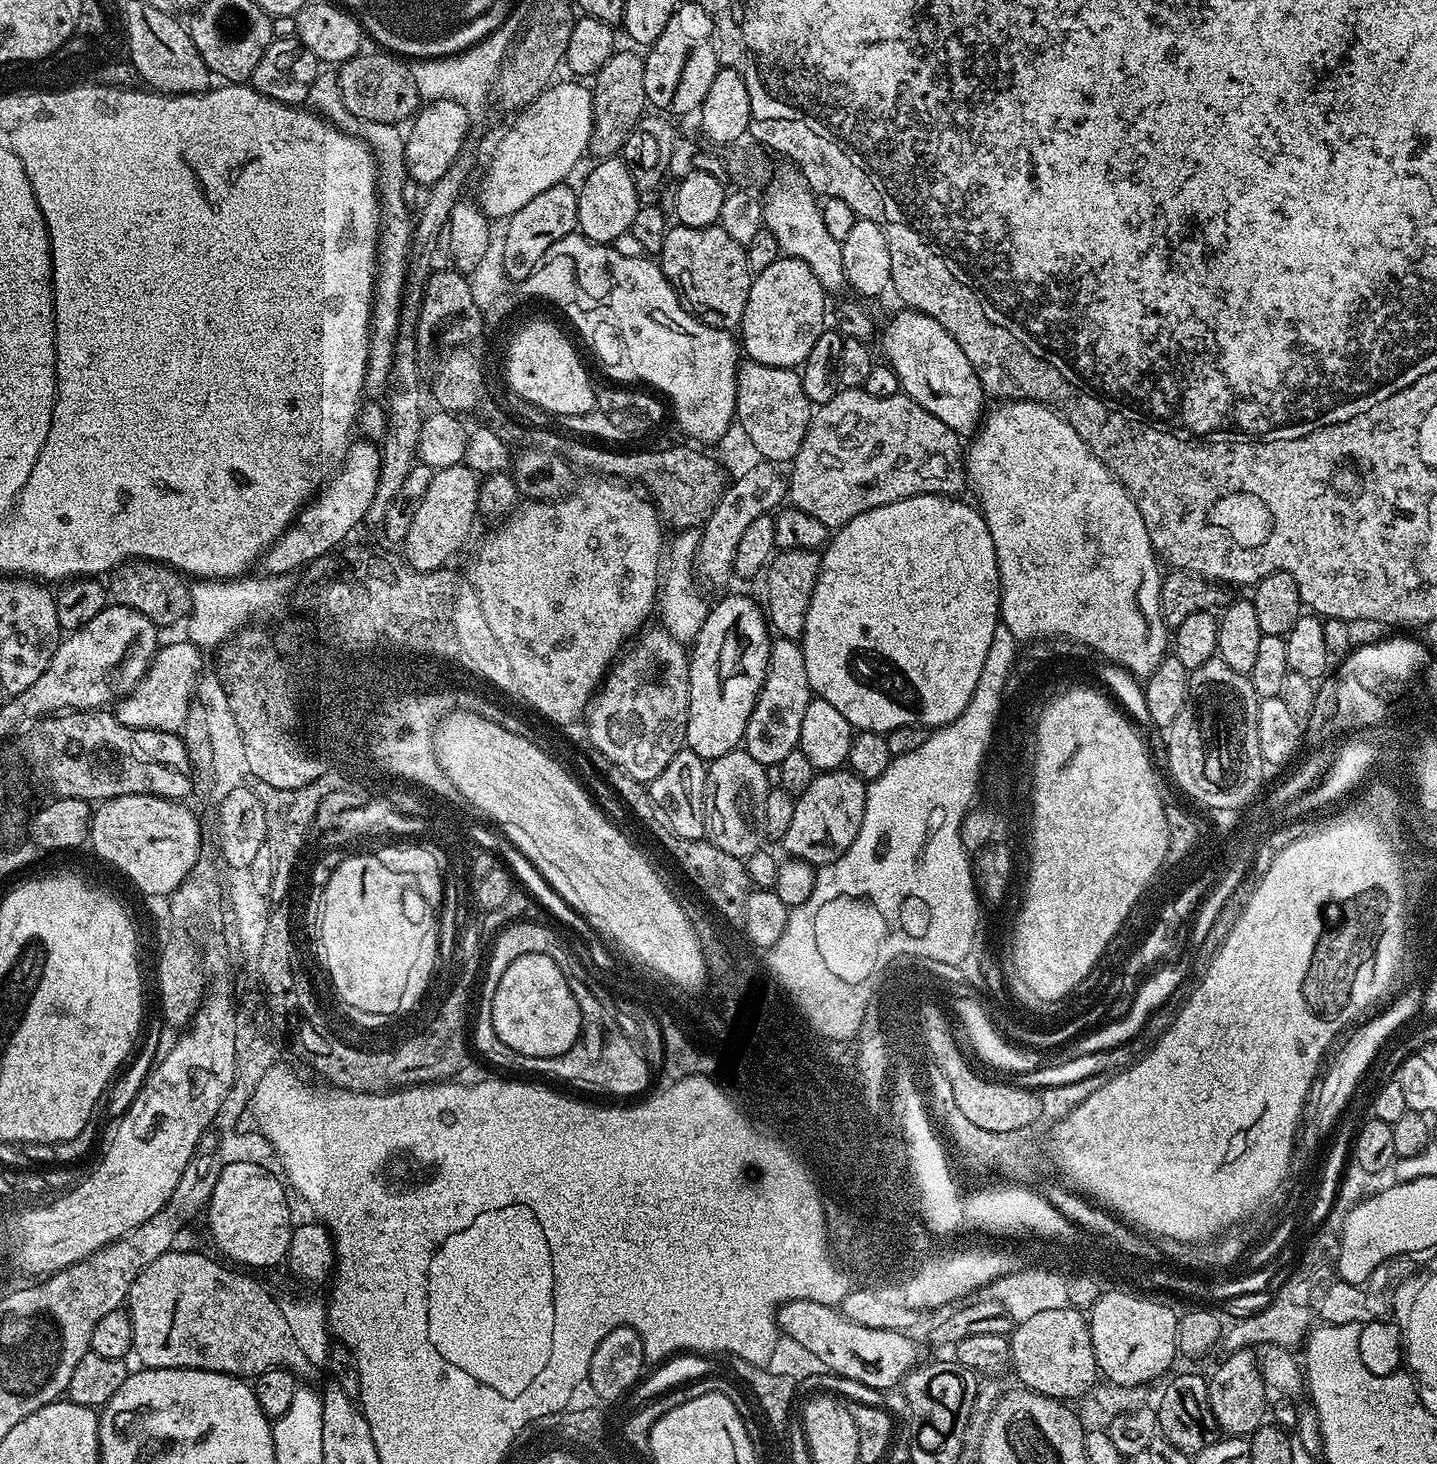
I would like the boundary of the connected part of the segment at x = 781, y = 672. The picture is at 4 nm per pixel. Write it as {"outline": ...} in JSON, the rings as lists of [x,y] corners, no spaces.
{"outline":[[[783,638],[773,639],[768,673],[750,714],[750,722],[746,722],[743,751],[748,752],[750,758],[754,758],[754,762],[759,764],[780,764],[786,754],[799,749],[802,718],[806,715],[806,706],[810,706],[813,698],[812,687],[808,685],[806,678],[804,651],[799,643]]]}

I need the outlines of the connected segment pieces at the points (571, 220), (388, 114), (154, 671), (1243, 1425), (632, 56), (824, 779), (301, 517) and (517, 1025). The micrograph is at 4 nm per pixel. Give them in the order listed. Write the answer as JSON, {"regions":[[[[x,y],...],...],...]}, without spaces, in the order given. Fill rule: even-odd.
{"regions":[[[[567,183],[550,186],[550,190],[542,190],[542,194],[530,198],[530,202],[522,206],[522,210],[507,217],[508,229],[504,232],[502,245],[504,250],[503,273],[509,281],[524,281],[529,274],[540,267],[545,257],[557,247],[555,244],[559,240],[564,240],[571,232],[577,231],[576,197],[578,192],[575,187],[568,187]]],[[[384,50],[375,51],[365,51],[353,60],[339,65],[342,102],[346,110],[350,110],[350,114],[354,114],[359,120],[403,125],[403,120],[411,121],[422,107],[422,99],[412,77],[412,69],[399,55],[389,54]]],[[[180,638],[157,651],[148,672],[136,687],[115,705],[114,715],[118,722],[131,728],[149,728],[159,732],[179,733],[186,722],[188,708],[194,701],[192,687],[200,672],[201,649],[187,639]]],[[[1243,1348],[1237,1352],[1228,1352],[1225,1360],[1207,1377],[1210,1394],[1210,1410],[1216,1419],[1216,1427],[1224,1436],[1251,1437],[1265,1423],[1264,1411],[1268,1408],[1269,1389],[1265,1387],[1263,1374],[1260,1372],[1260,1361],[1252,1348]]],[[[617,50],[598,70],[592,89],[592,137],[588,152],[596,158],[617,155],[623,149],[630,130],[645,115],[648,95],[644,89],[644,56],[636,52]]],[[[851,770],[820,772],[806,786],[802,795],[795,797],[794,816],[790,828],[782,839],[789,857],[805,860],[814,866],[823,866],[842,858],[850,850],[850,842],[862,826],[868,789],[865,781]]],[[[358,440],[351,443],[339,465],[338,473],[340,472],[340,474],[335,473],[323,485],[325,487],[324,492],[311,499],[300,510],[291,527],[264,553],[260,566],[263,566],[265,575],[293,573],[300,566],[302,568],[319,561],[324,557],[322,555],[334,549],[358,524],[361,525],[365,521],[367,511],[376,492],[377,482],[379,482],[380,457],[381,449],[376,444],[374,446],[368,442],[358,442]]],[[[522,954],[507,967],[502,980],[494,990],[493,1026],[497,1037],[520,1055],[534,1058],[554,1058],[566,1054],[570,1046],[580,1037],[580,1011],[578,1002],[568,985],[569,977],[564,976],[565,969],[554,962],[554,958],[546,958],[546,954]]]]}

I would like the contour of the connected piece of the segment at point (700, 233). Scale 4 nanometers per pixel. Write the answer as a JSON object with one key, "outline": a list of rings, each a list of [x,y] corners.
{"outline":[[[677,223],[669,227],[658,263],[680,295],[680,302],[703,324],[735,329],[746,310],[754,273],[748,268],[745,245],[734,242],[719,226],[695,228]]]}

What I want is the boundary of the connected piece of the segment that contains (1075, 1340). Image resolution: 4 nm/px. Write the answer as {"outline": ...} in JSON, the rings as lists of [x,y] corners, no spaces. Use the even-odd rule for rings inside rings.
{"outline":[[[1065,1306],[1060,1309],[1039,1311],[1026,1321],[1017,1323],[1010,1333],[1010,1368],[1016,1371],[1021,1385],[1043,1396],[1050,1396],[1061,1402],[1071,1401],[1071,1396],[1080,1396],[1092,1383],[1098,1380],[1096,1355],[1092,1345],[1092,1330],[1083,1311]]]}

